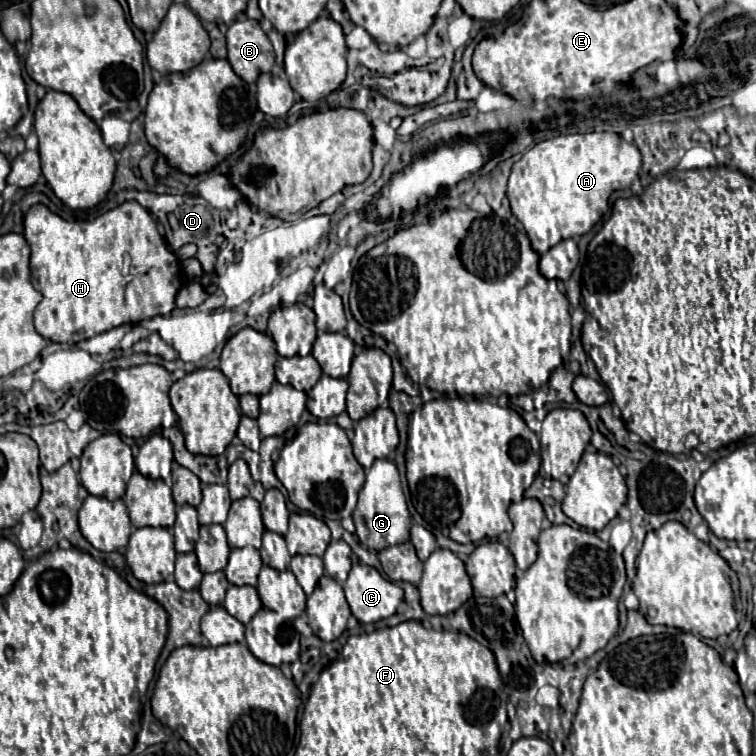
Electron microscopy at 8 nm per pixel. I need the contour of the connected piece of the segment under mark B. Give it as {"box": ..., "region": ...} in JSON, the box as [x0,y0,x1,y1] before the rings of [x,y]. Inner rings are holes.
{"box":[228,20,274,82],"region":[[[236,20],[228,32],[228,62],[244,82],[256,82],[258,74],[272,70],[274,48],[256,20]]]}

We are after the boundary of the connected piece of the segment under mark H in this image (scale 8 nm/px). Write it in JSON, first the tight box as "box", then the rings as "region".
{"box":[24,200,184,344],"region":[[[136,200],[124,202],[84,222],[68,222],[50,212],[44,204],[36,204],[26,212],[24,236],[31,250],[32,286],[42,292],[42,302],[34,310],[34,326],[38,334],[50,342],[76,344],[126,322],[170,314],[174,310],[174,296],[184,286],[180,260],[158,234],[150,212]]]}

